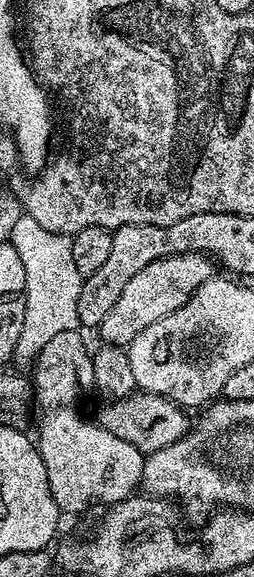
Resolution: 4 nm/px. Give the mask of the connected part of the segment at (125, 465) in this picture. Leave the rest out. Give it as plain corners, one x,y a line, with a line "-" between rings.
77,329
59,332
56,339
49,344
47,355
38,358
36,377
33,377
35,407
37,412
39,411
37,446
44,466
47,467
48,486
51,487
52,498
55,499
58,509
67,515
85,511
95,504
107,507
132,496
141,485
142,469
145,466
145,455
141,450
127,443
125,439
119,439
94,420
88,420
77,409
74,402
76,397
81,397
89,391
91,393
96,386
92,352
87,349
80,333
82,332

